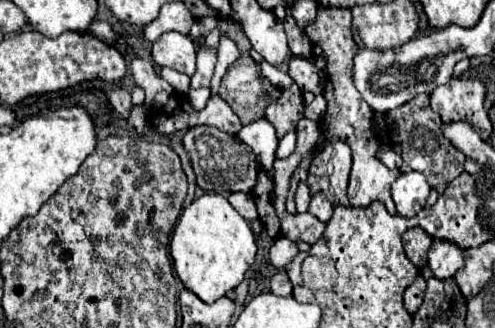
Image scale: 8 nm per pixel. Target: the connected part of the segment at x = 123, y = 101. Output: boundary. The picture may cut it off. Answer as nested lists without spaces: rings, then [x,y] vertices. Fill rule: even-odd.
[[[115,89],[111,95],[109,95],[109,103],[111,103],[111,107],[115,109],[115,113],[119,115],[119,117],[123,117],[123,119],[127,119],[129,117],[129,111],[131,111],[131,107],[133,107],[133,103],[131,103],[131,95],[125,91],[125,89]]]

